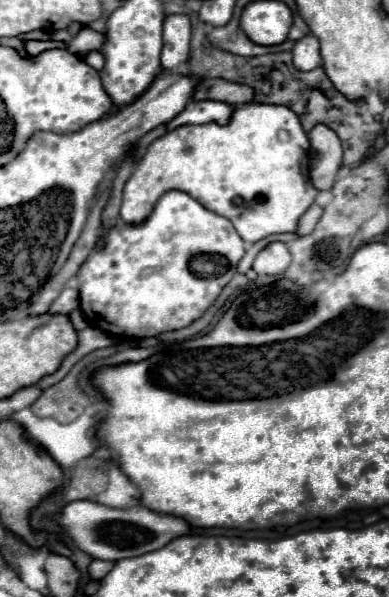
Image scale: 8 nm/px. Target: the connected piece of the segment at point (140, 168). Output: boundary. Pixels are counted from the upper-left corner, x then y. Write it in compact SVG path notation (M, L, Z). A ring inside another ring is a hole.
M263 103L233 107L233 115L227 125L183 125L155 139L143 159L137 163L133 175L123 189L123 205L119 215L125 223L139 223L151 213L155 201L163 193L177 189L195 197L213 213L227 217L235 225L241 239L247 243L255 243L275 233L297 231L299 217L311 207L317 197L317 189L311 187L311 179L303 169L303 163L309 157L309 149L309 137L301 127L299 117L289 107Z

